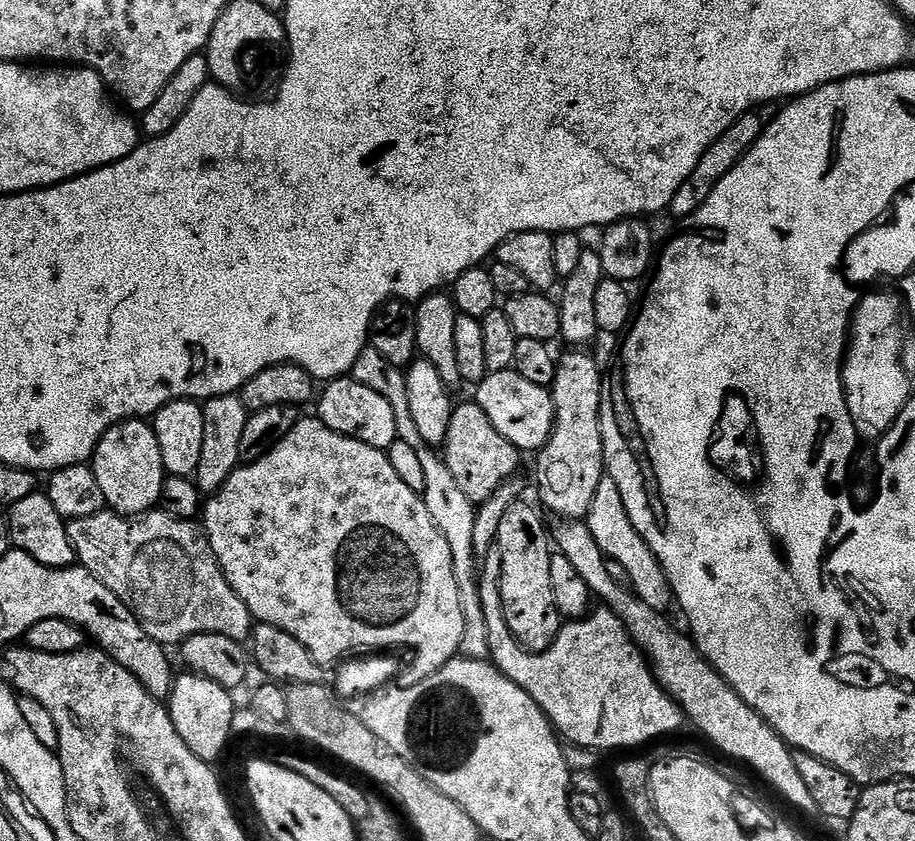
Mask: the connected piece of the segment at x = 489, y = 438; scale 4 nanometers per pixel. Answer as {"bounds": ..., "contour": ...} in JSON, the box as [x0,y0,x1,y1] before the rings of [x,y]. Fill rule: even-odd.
{"bounds":[442,400,522,504],"contour":[[[474,400],[462,405],[459,403],[453,409],[447,438],[442,445],[442,455],[451,476],[465,492],[466,498],[475,504],[487,501],[498,486],[515,477],[522,459],[520,449],[498,434],[486,412]]]}

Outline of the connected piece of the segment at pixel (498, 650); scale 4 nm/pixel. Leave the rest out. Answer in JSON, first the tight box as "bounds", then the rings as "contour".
{"bounds":[478,546,686,753],"contour":[[[493,546],[482,557],[482,567],[478,572],[482,614],[486,614],[487,659],[503,676],[510,678],[510,682],[522,686],[522,690],[526,690],[526,694],[538,702],[544,715],[552,721],[552,727],[569,745],[599,750],[601,753],[611,748],[636,750],[639,744],[648,744],[659,736],[668,736],[686,724],[686,717],[679,704],[657,682],[648,659],[630,638],[626,626],[609,608],[600,606],[597,612],[592,610],[580,619],[569,619],[545,652],[527,652],[514,638],[510,626],[506,626],[500,597],[501,574],[502,554],[499,547]]]}

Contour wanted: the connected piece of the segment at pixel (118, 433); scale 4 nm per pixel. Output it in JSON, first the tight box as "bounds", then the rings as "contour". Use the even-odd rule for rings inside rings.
{"bounds":[90,419,166,518],"contour":[[[147,419],[123,420],[106,430],[90,467],[94,470],[94,478],[98,478],[98,486],[102,486],[105,505],[119,516],[139,518],[159,505],[166,473],[156,431]]]}

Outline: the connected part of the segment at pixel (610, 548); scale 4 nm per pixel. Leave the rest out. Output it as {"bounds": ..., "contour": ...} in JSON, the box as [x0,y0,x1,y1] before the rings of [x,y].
{"bounds":[586,475,674,613],"contour":[[[605,475],[602,482],[598,484],[598,490],[591,502],[591,508],[586,517],[588,529],[594,534],[595,541],[603,550],[604,555],[613,558],[616,562],[624,565],[630,578],[632,578],[632,588],[642,602],[651,609],[667,613],[669,607],[673,607],[674,597],[669,579],[666,578],[665,571],[662,570],[661,564],[654,557],[653,551],[646,546],[645,540],[637,530],[634,529],[633,523],[630,522],[629,515],[626,514],[626,508],[622,503],[621,494],[614,480]]]}

